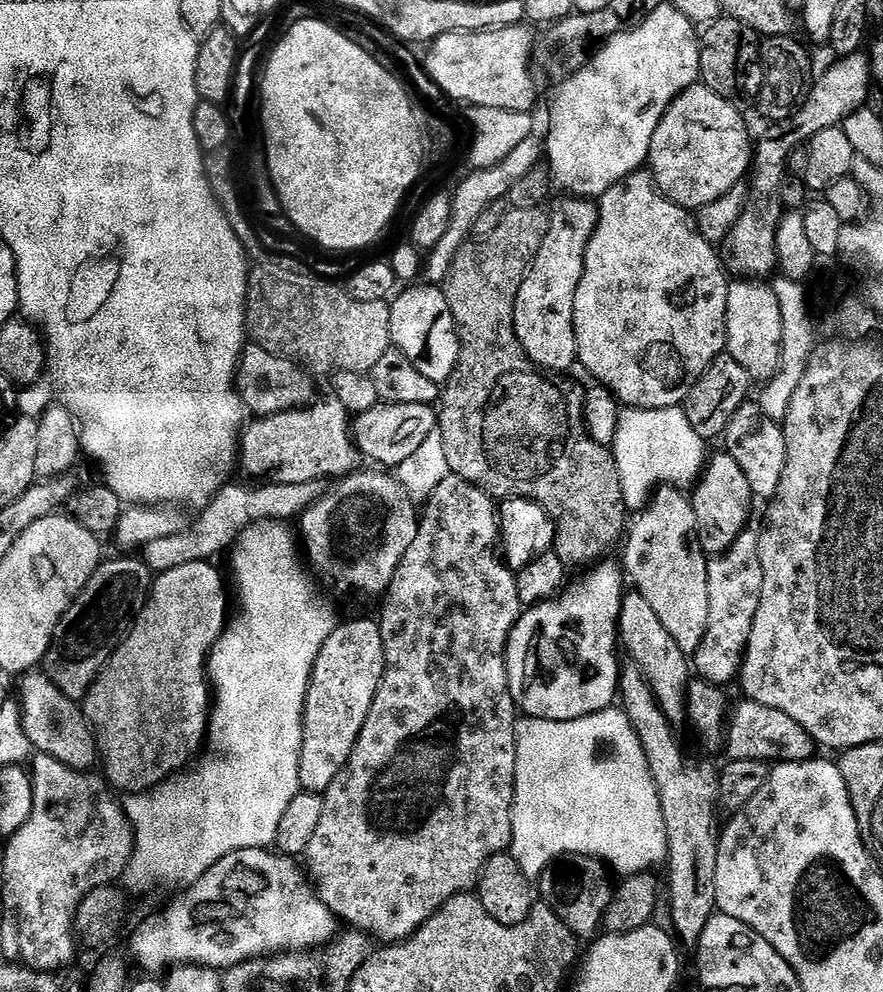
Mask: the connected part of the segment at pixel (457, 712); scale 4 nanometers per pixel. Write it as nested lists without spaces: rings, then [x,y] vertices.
[[[448,475],[438,482],[419,513],[418,538],[402,558],[398,570],[392,575],[384,600],[384,609],[378,615],[378,623],[384,634],[388,667],[384,681],[376,695],[374,706],[362,728],[362,734],[352,751],[350,762],[340,776],[330,782],[324,791],[322,822],[310,838],[306,853],[307,871],[318,882],[318,896],[332,912],[349,920],[359,931],[371,934],[380,942],[409,940],[428,920],[450,903],[455,896],[471,893],[479,885],[490,861],[507,853],[512,847],[512,811],[516,805],[516,721],[518,709],[508,689],[508,636],[520,620],[522,605],[518,598],[516,572],[506,566],[498,551],[500,517],[498,504],[479,484],[471,484],[461,476]]]

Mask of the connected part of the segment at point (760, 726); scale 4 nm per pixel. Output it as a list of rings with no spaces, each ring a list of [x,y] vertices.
[[[749,700],[737,708],[736,714],[730,720],[726,736],[728,740],[728,755],[730,760],[760,760],[770,763],[800,763],[813,759],[818,751],[816,740],[804,726],[772,707],[762,706]]]

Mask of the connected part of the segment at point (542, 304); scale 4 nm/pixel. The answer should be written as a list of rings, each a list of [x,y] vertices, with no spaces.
[[[564,198],[568,200],[560,200],[556,204],[556,209],[551,209],[550,219],[548,222],[548,233],[542,242],[542,246],[538,250],[538,254],[532,259],[532,265],[528,268],[526,278],[522,282],[522,290],[518,290],[518,298],[514,302],[514,330],[518,334],[518,342],[522,342],[522,346],[526,350],[526,354],[536,363],[536,367],[541,370],[549,370],[554,374],[564,374],[571,364],[575,365],[578,360],[576,350],[576,331],[574,330],[574,298],[578,294],[578,282],[582,282],[582,274],[584,273],[584,255],[588,249],[590,238],[594,234],[594,230],[600,221],[600,209],[591,199],[588,198]]]

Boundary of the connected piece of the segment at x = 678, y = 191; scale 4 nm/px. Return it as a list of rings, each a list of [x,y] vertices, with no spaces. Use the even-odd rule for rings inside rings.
[[[697,82],[685,90],[666,110],[658,130],[654,130],[654,142],[650,142],[647,167],[656,179],[660,193],[673,200],[680,208],[698,210],[714,198],[727,196],[735,184],[749,175],[754,155],[753,137],[748,137],[748,124],[733,101],[722,98],[703,82]]]

